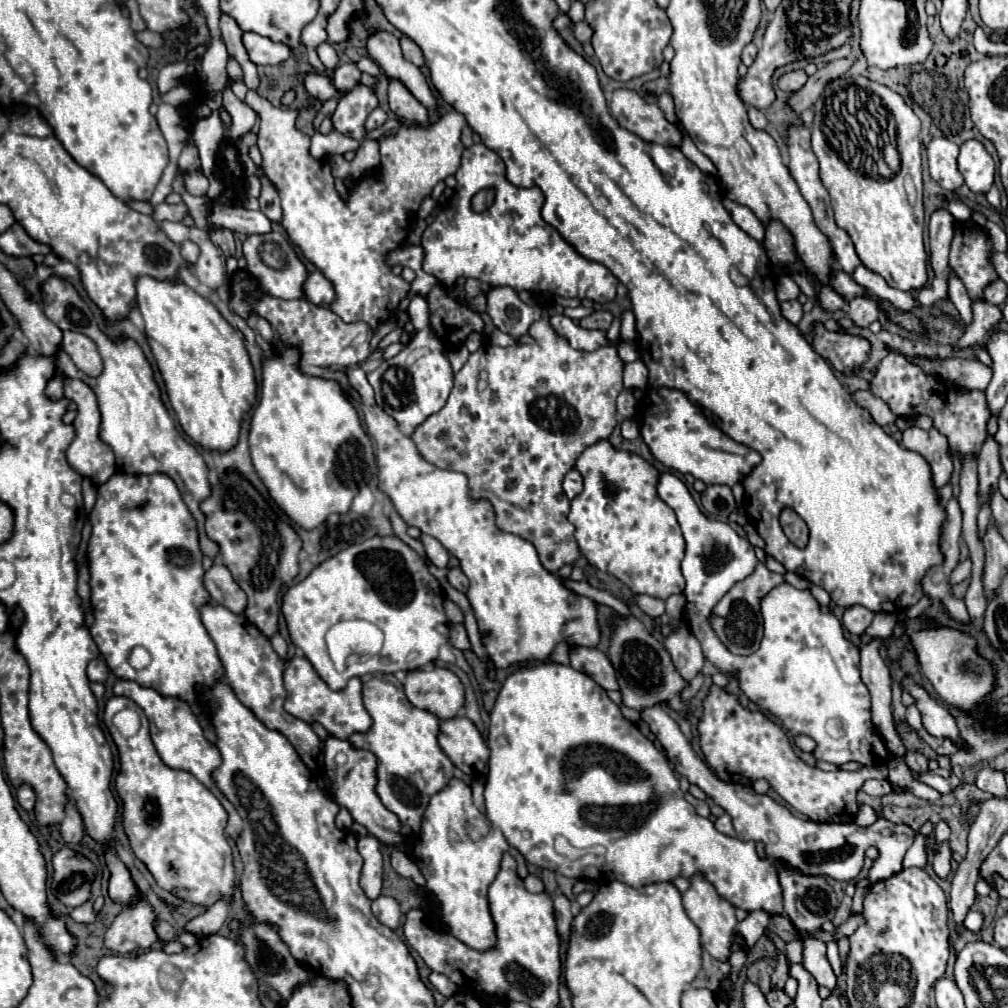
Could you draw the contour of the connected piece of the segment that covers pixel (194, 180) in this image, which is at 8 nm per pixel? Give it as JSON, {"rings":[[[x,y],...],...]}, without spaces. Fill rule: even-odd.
{"rings":[[[186,172],[184,184],[186,184],[186,190],[194,196],[204,196],[208,190],[208,178],[202,172]]]}

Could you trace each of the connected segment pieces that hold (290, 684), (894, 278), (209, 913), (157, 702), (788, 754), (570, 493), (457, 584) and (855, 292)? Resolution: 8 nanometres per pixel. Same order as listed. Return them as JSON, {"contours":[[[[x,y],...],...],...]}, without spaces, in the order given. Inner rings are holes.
{"contours":[[[[292,658],[286,666],[284,672],[284,688],[288,692],[286,696],[286,712],[290,712],[292,716],[304,720],[304,722],[320,722],[328,734],[336,736],[336,738],[350,738],[356,732],[368,732],[368,728],[372,726],[372,718],[366,712],[364,704],[362,704],[362,680],[360,678],[352,678],[348,682],[348,686],[344,690],[330,690],[328,684],[316,674],[314,666],[308,662],[308,658]]],[[[836,82],[828,84],[826,92],[814,104],[812,150],[820,162],[820,180],[832,198],[836,224],[844,228],[848,236],[852,238],[862,264],[870,268],[872,272],[880,274],[890,286],[910,292],[926,284],[926,264],[928,264],[923,242],[924,208],[922,208],[922,168],[920,168],[920,150],[922,150],[920,120],[912,112],[912,108],[904,102],[904,98],[896,94],[894,90],[890,90],[888,86],[882,86],[878,82],[868,82],[868,88],[884,100],[884,104],[880,106],[880,112],[866,114],[866,118],[846,118],[844,112],[840,112],[842,108],[828,106],[830,104],[828,98],[832,98],[840,90]],[[886,146],[894,146],[900,152],[900,168],[898,172],[892,172],[888,176],[882,174],[882,172],[890,172],[890,168],[884,164]]],[[[220,900],[212,908],[208,908],[204,914],[188,920],[184,924],[184,930],[198,938],[204,938],[204,936],[216,934],[220,930],[220,926],[226,922],[226,918],[228,918],[228,906],[226,906],[226,902]]],[[[116,682],[114,684],[114,694],[116,696],[126,696],[126,698],[134,700],[144,710],[144,714],[150,720],[152,742],[154,742],[162,762],[166,766],[170,766],[170,768],[190,772],[200,784],[204,784],[220,800],[220,804],[226,808],[226,812],[230,816],[228,826],[226,826],[226,834],[236,840],[240,836],[240,832],[242,832],[242,818],[238,816],[236,808],[226,800],[226,796],[218,790],[218,786],[216,786],[216,782],[212,778],[212,770],[222,764],[222,758],[220,758],[218,748],[204,738],[200,722],[198,722],[198,718],[196,718],[196,714],[192,710],[192,706],[188,702],[182,702],[182,700],[176,700],[176,698],[164,698],[156,690],[142,688],[136,682]]],[[[712,686],[708,698],[704,700],[704,716],[698,724],[698,732],[706,762],[720,780],[752,784],[758,778],[766,778],[790,806],[814,822],[852,820],[852,816],[858,812],[856,792],[862,788],[864,780],[888,776],[886,766],[870,766],[858,772],[836,770],[830,774],[824,774],[816,766],[806,766],[794,754],[784,730],[778,724],[760,712],[742,708],[736,696],[718,686]]],[[[570,470],[566,474],[566,478],[564,478],[564,492],[566,492],[566,496],[570,500],[582,492],[582,476],[580,476],[578,470]]],[[[450,568],[448,574],[446,574],[446,580],[460,592],[466,592],[468,590],[468,578],[464,576],[464,572],[460,568]]],[[[834,270],[832,286],[834,286],[836,292],[840,292],[846,300],[850,300],[852,296],[864,296],[864,294],[868,294],[862,286],[858,286],[858,284],[856,284],[846,272],[842,272],[842,270]]]]}

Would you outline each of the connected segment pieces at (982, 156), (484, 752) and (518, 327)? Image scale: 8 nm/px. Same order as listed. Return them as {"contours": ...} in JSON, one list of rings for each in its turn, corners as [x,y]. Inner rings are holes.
{"contours":[[[[966,140],[960,146],[960,154],[958,154],[958,170],[964,176],[964,182],[968,184],[968,188],[972,192],[980,192],[986,194],[988,188],[994,182],[994,160],[990,156],[990,152],[982,146],[982,142],[978,140]]],[[[464,716],[442,720],[438,742],[462,774],[470,778],[484,774],[490,748],[478,728],[472,724],[472,720]]],[[[496,286],[486,294],[486,314],[498,330],[512,336],[526,334],[530,324],[540,318],[540,308],[518,298],[518,292],[508,286]]]]}

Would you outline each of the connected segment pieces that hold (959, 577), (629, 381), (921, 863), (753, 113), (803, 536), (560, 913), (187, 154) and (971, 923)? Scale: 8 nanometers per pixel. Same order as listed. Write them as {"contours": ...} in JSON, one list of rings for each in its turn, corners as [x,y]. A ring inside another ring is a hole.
{"contours":[[[[966,560],[966,562],[960,562],[960,564],[956,566],[956,570],[952,572],[952,578],[950,578],[950,582],[952,582],[952,584],[958,584],[958,582],[962,582],[962,580],[966,580],[966,578],[970,576],[970,572],[972,572],[972,568],[970,568],[970,560]]],[[[642,360],[630,362],[624,366],[624,388],[634,390],[634,388],[646,388],[648,386],[648,368]]],[[[918,834],[914,844],[910,846],[910,850],[906,852],[904,856],[904,868],[908,866],[918,866],[918,868],[924,868],[928,862],[928,852],[926,852],[926,836]]],[[[748,108],[748,120],[750,120],[750,124],[752,124],[756,130],[764,130],[766,124],[768,124],[764,112],[760,112],[758,108]]],[[[792,508],[782,510],[782,526],[784,526],[784,534],[794,546],[804,548],[808,544],[808,526]]],[[[564,894],[554,896],[554,914],[558,922],[558,932],[564,942],[568,942],[570,936],[570,926],[572,926],[572,910],[570,910],[570,900]]],[[[188,142],[178,158],[178,166],[182,170],[186,168],[200,168],[200,154],[198,154],[198,148],[194,146],[194,142]]],[[[970,910],[970,912],[966,914],[966,918],[964,918],[964,926],[966,926],[968,930],[974,930],[974,932],[978,932],[978,930],[982,928],[982,922],[984,922],[982,914],[978,914],[978,912],[974,912],[974,910]]]]}

